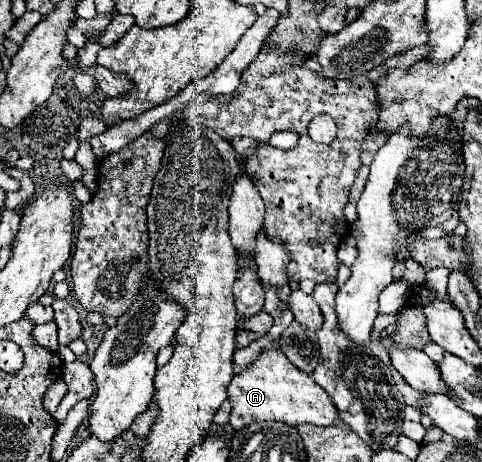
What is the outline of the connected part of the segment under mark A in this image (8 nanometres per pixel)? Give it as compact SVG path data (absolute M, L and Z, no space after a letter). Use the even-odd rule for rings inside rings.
M280 349L264 351L258 361L236 375L228 385L228 399L232 403L230 425L234 427L234 431L240 431L244 425L256 421L280 421L290 427L296 427L300 423L330 427L340 421L326 391L316 385L310 375L296 369Z

